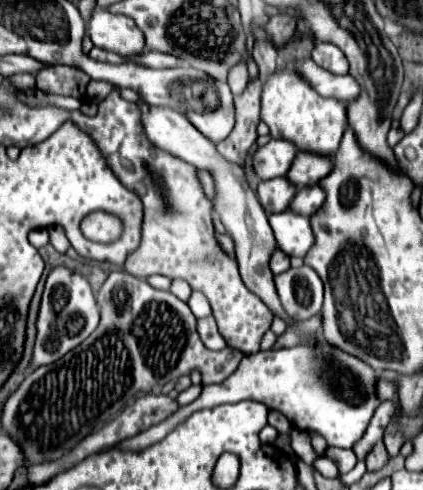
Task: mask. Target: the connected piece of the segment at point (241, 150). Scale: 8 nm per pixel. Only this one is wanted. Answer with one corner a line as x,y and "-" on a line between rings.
259,78
249,80
243,94
235,96
235,128
233,132
217,144
217,150
227,160
241,164
247,158
249,148
257,140
257,124
259,124
259,100
261,100
261,86

